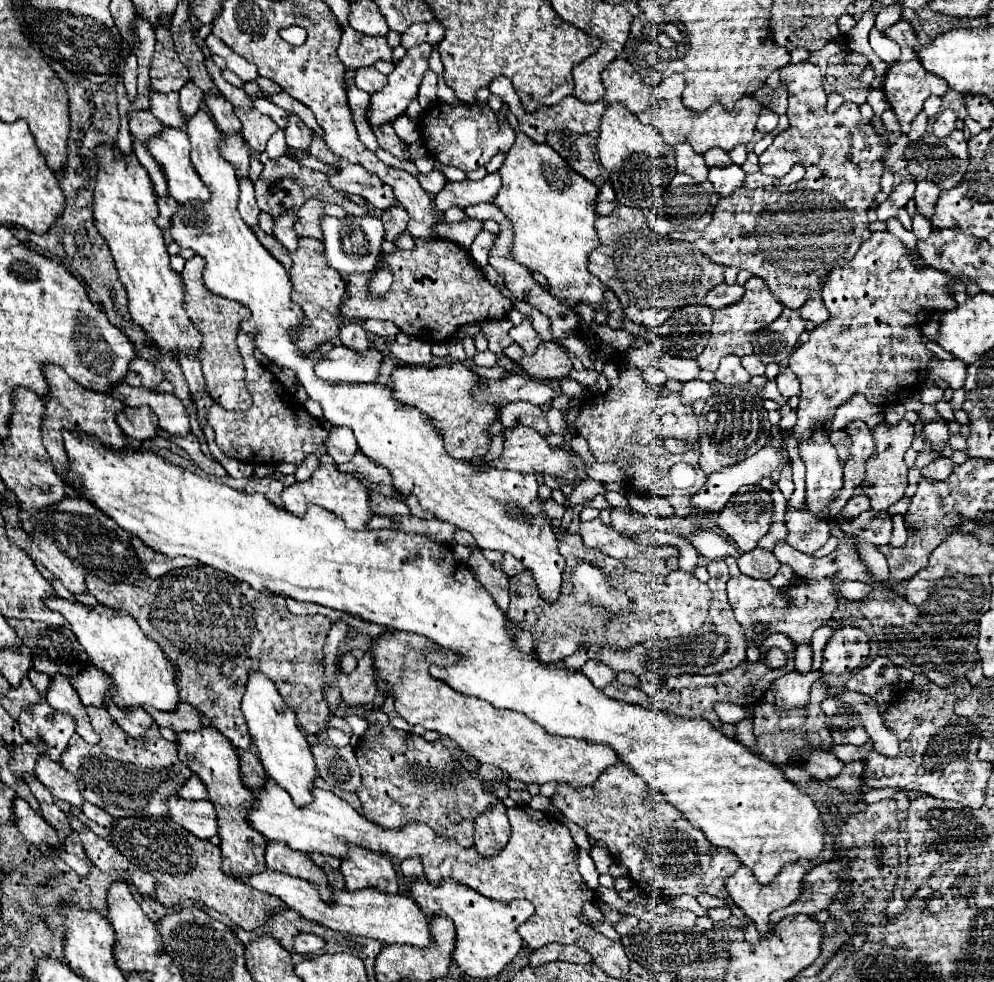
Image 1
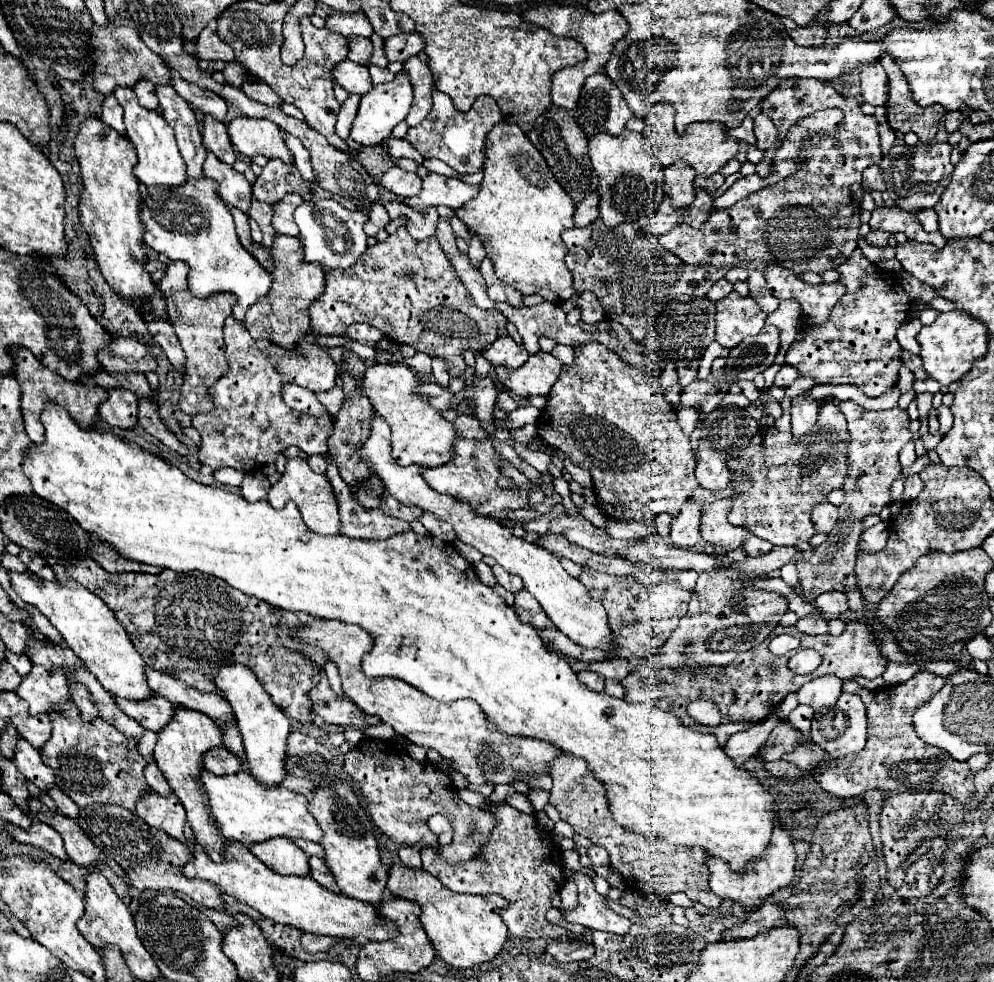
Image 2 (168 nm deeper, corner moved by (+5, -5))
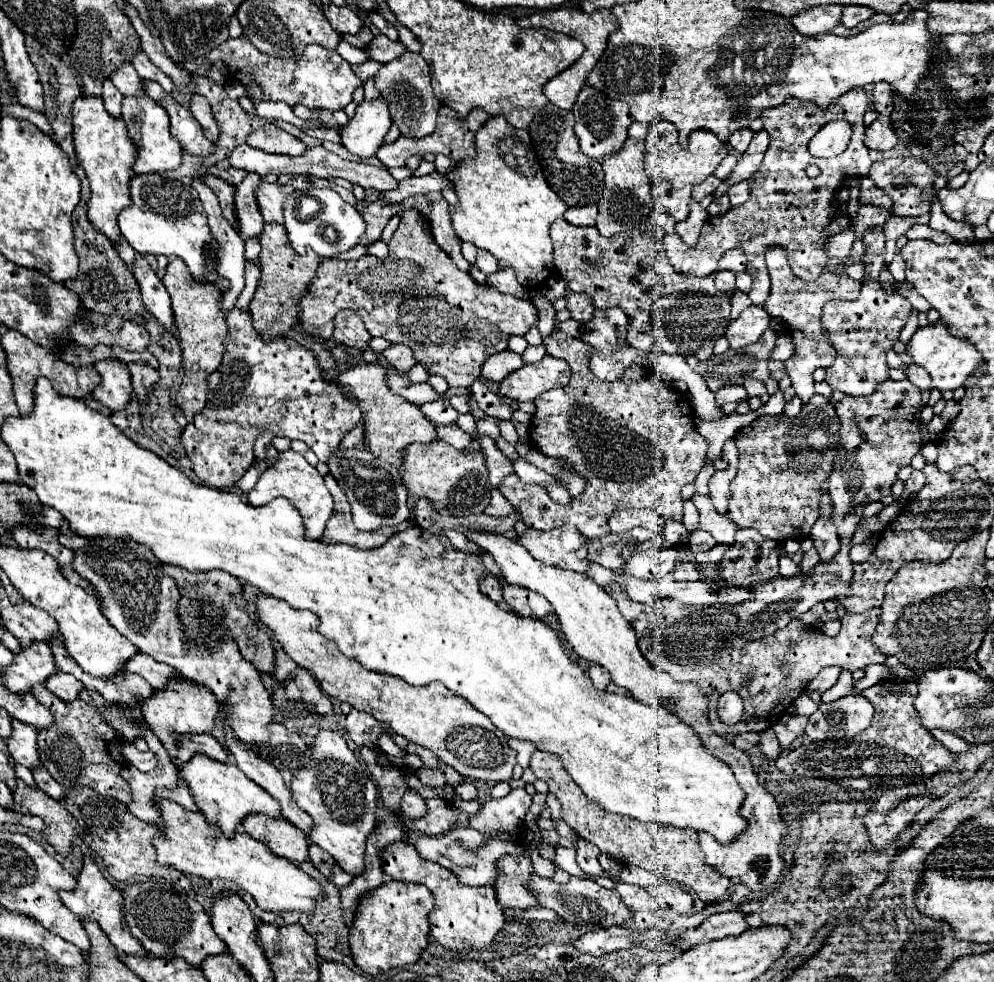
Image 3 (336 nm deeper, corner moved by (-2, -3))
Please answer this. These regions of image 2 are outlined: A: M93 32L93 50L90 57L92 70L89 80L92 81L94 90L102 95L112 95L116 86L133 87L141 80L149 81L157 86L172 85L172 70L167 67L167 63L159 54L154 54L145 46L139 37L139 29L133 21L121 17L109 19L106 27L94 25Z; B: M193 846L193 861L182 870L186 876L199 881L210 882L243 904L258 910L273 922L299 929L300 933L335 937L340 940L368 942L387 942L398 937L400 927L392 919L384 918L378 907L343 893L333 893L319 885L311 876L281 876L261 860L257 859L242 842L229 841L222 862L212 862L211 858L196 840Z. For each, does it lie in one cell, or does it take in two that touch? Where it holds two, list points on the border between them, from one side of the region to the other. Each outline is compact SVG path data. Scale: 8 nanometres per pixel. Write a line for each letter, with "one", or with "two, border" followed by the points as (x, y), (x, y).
A: one
B: one

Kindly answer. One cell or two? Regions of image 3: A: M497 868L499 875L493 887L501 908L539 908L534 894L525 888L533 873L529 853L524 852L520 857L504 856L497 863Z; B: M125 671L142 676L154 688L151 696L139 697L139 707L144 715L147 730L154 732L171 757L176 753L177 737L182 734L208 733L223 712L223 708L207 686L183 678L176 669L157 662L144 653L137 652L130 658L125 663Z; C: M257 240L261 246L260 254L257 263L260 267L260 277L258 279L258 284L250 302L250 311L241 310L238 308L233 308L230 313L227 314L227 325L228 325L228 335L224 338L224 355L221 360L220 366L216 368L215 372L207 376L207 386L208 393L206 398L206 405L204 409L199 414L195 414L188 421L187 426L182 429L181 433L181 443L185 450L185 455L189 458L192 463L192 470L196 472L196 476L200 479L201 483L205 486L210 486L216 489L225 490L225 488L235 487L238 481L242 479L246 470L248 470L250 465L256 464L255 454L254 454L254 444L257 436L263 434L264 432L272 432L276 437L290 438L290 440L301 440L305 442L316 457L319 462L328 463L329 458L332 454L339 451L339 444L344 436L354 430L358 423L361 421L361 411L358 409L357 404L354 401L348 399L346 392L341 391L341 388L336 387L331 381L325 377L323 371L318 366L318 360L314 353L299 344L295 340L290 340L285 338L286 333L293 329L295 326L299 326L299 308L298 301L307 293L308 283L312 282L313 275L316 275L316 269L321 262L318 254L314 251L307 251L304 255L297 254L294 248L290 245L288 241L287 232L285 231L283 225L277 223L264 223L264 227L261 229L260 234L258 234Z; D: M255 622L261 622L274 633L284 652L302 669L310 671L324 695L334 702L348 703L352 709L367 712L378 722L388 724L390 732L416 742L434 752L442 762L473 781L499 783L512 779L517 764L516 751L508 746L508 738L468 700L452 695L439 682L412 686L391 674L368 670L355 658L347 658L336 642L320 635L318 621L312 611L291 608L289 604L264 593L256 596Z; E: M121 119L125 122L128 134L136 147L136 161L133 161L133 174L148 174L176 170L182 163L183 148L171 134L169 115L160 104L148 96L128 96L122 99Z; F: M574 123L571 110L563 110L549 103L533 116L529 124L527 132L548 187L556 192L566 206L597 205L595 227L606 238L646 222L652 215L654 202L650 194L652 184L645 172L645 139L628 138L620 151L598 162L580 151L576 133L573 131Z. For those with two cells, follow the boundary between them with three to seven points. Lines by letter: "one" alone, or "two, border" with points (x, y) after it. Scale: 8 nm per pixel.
A: one
B: two, border (178, 675), (171, 678), (161, 688), (154, 689)
C: two, border (249, 312), (251, 326), (265, 340), (276, 336), (284, 337)
D: one
E: one
F: two, border (601, 162), (600, 165), (604, 177), (597, 204)

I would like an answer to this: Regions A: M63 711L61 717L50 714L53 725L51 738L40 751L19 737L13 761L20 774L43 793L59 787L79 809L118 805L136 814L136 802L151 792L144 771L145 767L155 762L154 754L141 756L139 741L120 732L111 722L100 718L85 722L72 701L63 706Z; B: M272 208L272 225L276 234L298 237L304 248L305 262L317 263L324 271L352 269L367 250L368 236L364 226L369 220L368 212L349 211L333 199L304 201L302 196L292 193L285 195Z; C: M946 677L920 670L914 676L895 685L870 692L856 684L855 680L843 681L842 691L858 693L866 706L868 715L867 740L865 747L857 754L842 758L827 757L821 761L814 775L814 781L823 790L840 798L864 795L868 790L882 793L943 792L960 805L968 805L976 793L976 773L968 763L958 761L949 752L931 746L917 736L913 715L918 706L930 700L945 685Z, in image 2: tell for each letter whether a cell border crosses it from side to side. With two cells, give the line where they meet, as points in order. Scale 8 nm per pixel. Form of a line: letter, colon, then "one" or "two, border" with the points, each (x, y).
A: two, border (40, 751), (42, 760), (54, 774), (56, 786)
B: two, border (304, 201), (293, 213), (294, 223), (298, 228), (298, 236)
C: one

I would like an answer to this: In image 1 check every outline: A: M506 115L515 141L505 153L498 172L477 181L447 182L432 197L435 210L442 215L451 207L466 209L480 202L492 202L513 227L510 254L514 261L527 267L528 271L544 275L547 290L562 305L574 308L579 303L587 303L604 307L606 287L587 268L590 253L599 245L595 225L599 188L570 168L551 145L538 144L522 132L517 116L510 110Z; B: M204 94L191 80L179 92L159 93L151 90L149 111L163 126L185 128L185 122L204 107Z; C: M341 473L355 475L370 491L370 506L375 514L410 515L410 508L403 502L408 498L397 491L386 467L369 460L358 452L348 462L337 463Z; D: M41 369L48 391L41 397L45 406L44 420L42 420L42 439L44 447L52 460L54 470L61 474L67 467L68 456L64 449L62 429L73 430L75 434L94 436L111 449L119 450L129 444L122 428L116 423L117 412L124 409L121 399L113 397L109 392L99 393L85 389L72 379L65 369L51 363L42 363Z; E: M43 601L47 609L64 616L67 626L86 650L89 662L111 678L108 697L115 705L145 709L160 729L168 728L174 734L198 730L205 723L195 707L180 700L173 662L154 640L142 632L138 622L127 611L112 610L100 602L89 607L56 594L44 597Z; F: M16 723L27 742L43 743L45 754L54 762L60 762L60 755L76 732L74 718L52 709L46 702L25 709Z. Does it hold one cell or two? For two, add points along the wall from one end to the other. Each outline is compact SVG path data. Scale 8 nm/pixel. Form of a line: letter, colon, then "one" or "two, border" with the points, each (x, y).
A: two, border (496, 172), (499, 174), (501, 184), (492, 201)
B: two, border (179, 92), (179, 112), (185, 121)
C: two, border (370, 491), (372, 489), (376, 490), (386, 496), (398, 497), (402, 500)
D: one
E: two, border (180, 700), (171, 711), (159, 711), (150, 705), (142, 705), (140, 707)
F: one

